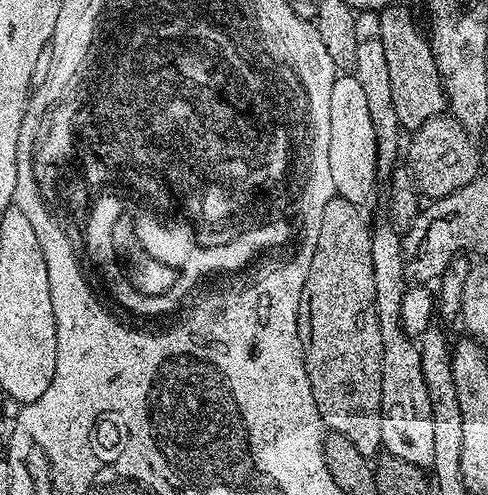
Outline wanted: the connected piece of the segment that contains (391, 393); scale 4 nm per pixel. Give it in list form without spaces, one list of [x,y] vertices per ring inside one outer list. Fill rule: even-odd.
[[[390,224],[376,225],[373,240],[373,284],[377,320],[383,337],[383,375],[381,376],[381,440],[383,450],[395,458],[422,468],[433,464],[433,408],[429,408],[429,390],[425,388],[425,376],[421,372],[421,356],[416,339],[403,330],[401,304],[409,285],[407,267],[403,265],[403,240],[400,231]]]

